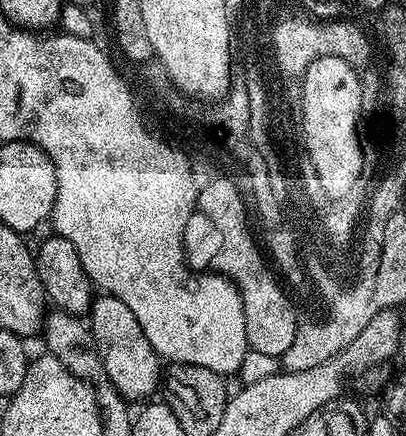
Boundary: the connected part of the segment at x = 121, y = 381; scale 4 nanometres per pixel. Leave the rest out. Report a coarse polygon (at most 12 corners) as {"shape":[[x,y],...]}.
{"shape":[[114,295],[93,301],[104,370],[125,400],[151,399],[162,359]]}

